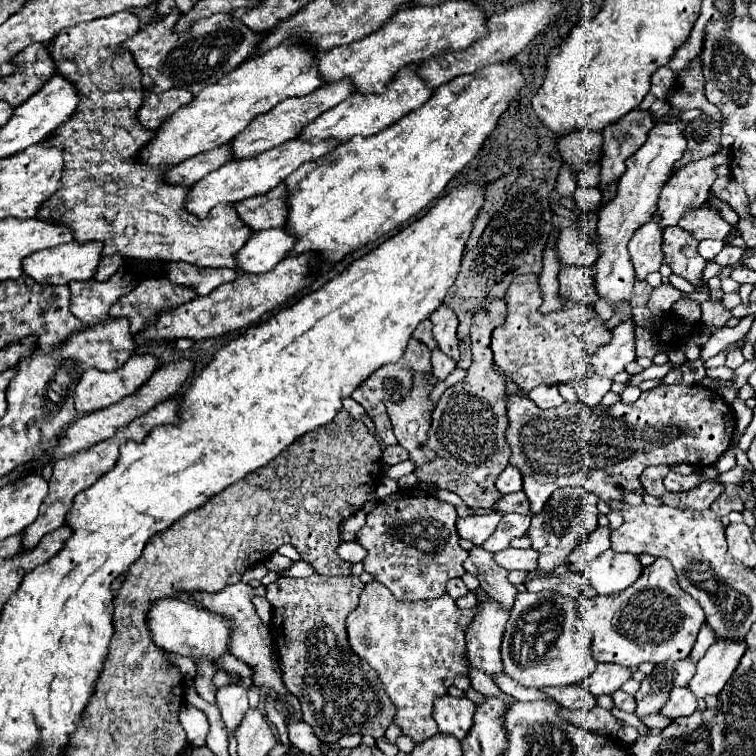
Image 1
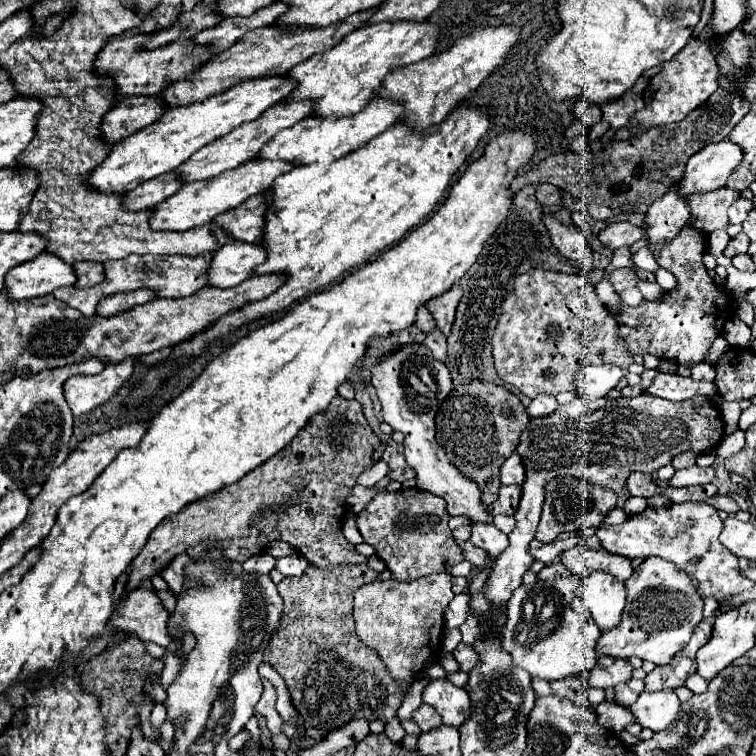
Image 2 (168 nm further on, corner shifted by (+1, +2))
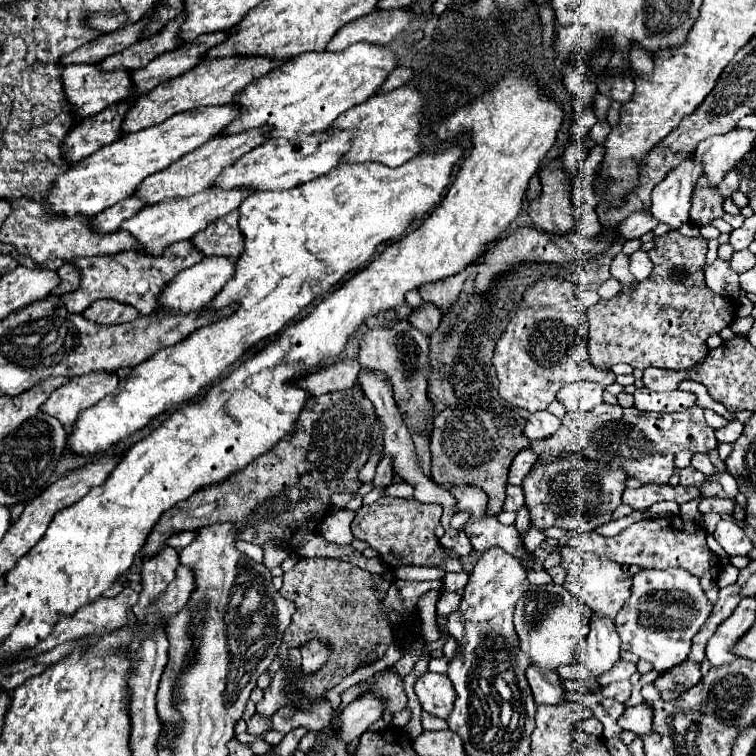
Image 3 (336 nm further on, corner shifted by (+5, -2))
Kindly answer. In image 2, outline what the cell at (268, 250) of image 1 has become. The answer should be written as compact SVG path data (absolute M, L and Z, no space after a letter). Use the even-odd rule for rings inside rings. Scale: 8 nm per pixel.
M229 241L215 255L209 271L209 285L235 287L255 275L255 269L267 259L267 249L261 241L243 243Z

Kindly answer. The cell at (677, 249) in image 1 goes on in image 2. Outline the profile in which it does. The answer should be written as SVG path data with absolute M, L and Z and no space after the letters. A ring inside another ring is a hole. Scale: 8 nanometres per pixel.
M685 225L677 233L677 237L655 255L657 263L663 269L669 269L677 277L679 285L677 289L669 291L663 297L663 301L657 303L643 301L639 307L627 307L617 317L621 337L627 341L629 351L633 355L653 353L661 359L671 359L681 365L695 365L703 361L713 339L721 333L723 323L733 313L731 297L723 289L717 289L713 285L713 279L709 277L703 265L703 253L705 253L703 233L695 231L695 227L691 225Z

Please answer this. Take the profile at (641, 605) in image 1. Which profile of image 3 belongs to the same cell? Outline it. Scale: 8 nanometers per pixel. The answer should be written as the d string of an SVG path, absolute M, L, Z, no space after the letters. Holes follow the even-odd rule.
M643 569L633 577L631 599L615 617L615 627L621 637L621 649L631 651L645 661L651 661L659 671L669 671L671 667L687 659L691 651L691 639L707 621L711 609L713 605L701 589L699 579L695 579L689 571Z

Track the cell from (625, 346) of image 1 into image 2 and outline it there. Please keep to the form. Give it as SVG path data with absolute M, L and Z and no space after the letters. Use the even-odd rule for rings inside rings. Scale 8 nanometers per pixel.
M601 363L601 365L585 365L575 381L577 393L587 399L605 397L611 391L625 371L615 363Z

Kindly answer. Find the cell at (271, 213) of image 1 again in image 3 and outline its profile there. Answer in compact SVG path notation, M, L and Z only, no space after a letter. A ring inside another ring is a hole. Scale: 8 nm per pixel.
M237 211L219 217L205 231L199 231L199 235L191 239L193 247L201 251L205 257L215 255L215 257L237 259L243 251L243 235L239 231L237 221L239 221Z

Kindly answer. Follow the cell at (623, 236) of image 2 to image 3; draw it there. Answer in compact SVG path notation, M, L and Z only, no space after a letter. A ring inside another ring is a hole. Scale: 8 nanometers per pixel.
M649 209L645 211L635 211L631 217L627 217L623 223L621 223L621 239L627 241L627 239L635 239L635 237L643 237L647 231L655 229L659 225L659 221L651 215Z

